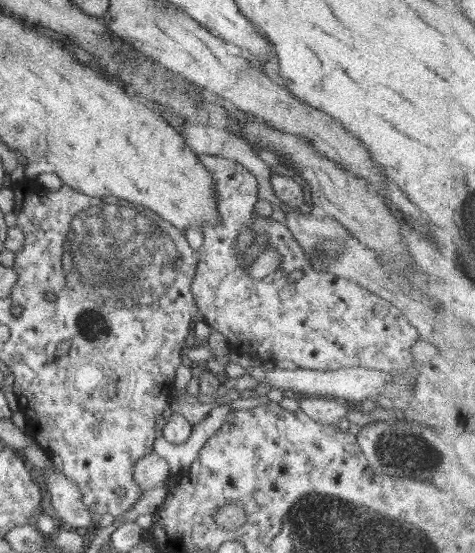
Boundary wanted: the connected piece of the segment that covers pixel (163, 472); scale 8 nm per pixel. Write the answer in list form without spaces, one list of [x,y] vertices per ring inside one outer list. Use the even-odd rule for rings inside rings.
[[[154,450],[138,460],[133,468],[134,480],[143,491],[162,486],[170,474],[170,463]]]

